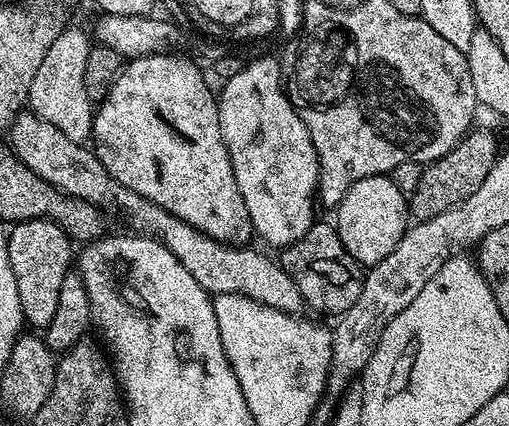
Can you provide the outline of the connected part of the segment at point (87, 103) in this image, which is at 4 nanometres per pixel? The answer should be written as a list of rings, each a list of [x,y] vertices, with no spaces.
[[[62,27],[59,38],[51,42],[51,50],[43,57],[39,70],[35,70],[35,78],[29,87],[28,107],[43,118],[51,122],[55,130],[63,130],[67,138],[78,142],[90,139],[93,130],[94,101],[87,94],[84,85],[84,70],[87,65],[91,36],[81,28]]]

